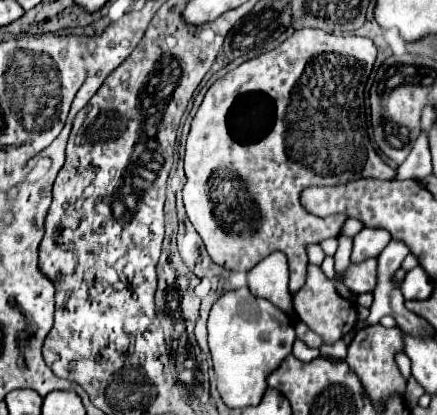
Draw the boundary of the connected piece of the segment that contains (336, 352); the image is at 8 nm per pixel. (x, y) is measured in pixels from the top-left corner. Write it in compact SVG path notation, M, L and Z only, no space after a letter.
M345 335L337 343L333 343L333 345L323 345L321 347L321 355L323 357L329 357L329 359L345 359L349 343L351 343L351 337Z

